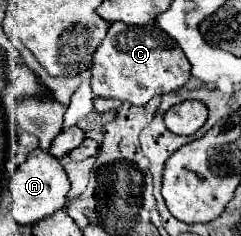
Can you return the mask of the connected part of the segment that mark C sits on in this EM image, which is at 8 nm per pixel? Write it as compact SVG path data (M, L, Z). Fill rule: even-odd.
M112 23L92 59L92 91L102 99L120 99L132 105L146 105L154 95L178 91L190 77L190 63L180 45L156 23L126 25Z

